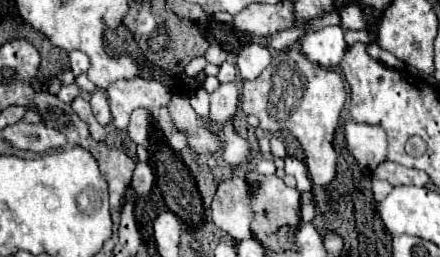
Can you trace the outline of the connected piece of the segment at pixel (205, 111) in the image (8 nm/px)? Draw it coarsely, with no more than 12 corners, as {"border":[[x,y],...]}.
{"border":[[200,87],[192,96],[190,104],[202,120],[209,116],[210,95]]}

